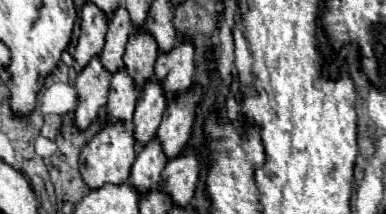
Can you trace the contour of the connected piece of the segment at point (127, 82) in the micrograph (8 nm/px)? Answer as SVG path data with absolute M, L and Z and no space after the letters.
M120 68L112 74L110 94L108 94L108 116L110 120L132 120L134 108L138 100L138 90L134 84L134 78L126 68Z

